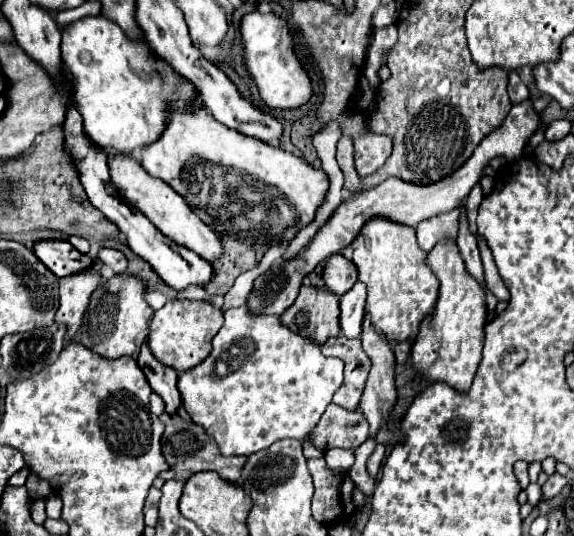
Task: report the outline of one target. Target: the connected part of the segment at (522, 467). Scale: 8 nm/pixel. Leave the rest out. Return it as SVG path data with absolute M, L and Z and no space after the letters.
M518 461L516 465L514 465L514 475L516 475L516 479L518 479L518 483L520 483L520 487L522 489L526 489L528 487L528 463L524 463L524 461Z

